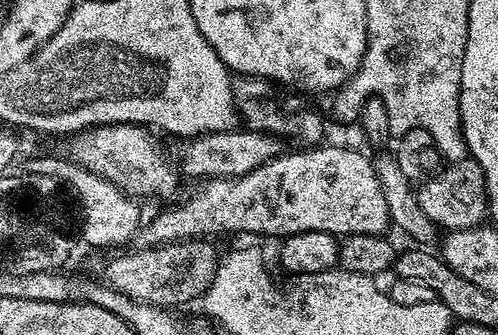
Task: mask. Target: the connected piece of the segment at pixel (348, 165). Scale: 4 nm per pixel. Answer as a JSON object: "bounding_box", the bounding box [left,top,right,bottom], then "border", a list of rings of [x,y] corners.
{"bounding_box":[139,146,391,247],"border":[[[325,146],[293,149],[297,151],[290,155],[282,153],[243,177],[202,182],[198,186],[201,188],[186,203],[177,203],[174,207],[159,212],[150,223],[148,220],[142,226],[139,232],[140,246],[159,247],[163,243],[180,243],[183,239],[205,239],[220,231],[250,231],[253,235],[277,235],[276,237],[308,231],[322,231],[338,237],[385,235],[391,227],[389,206],[381,192],[370,156],[365,156],[361,151],[352,151],[349,147]]]}

